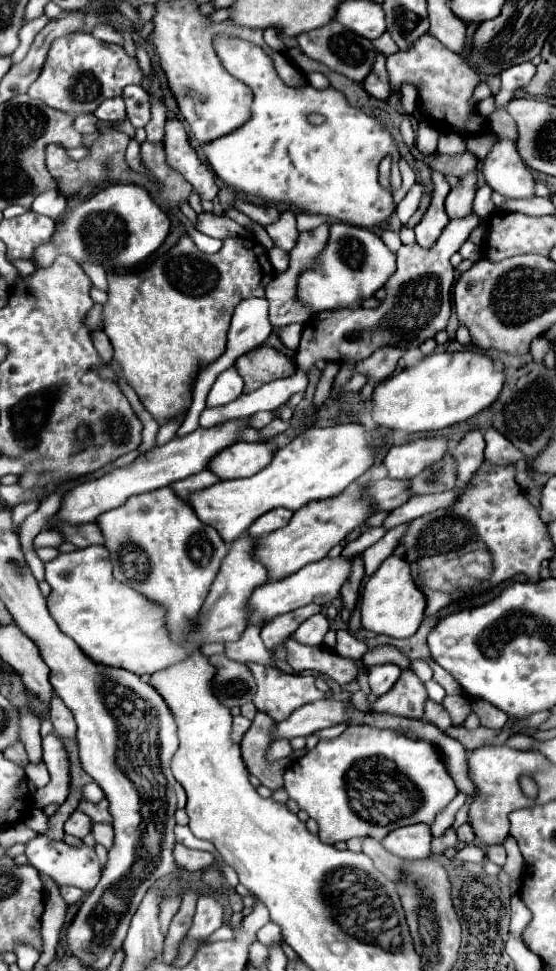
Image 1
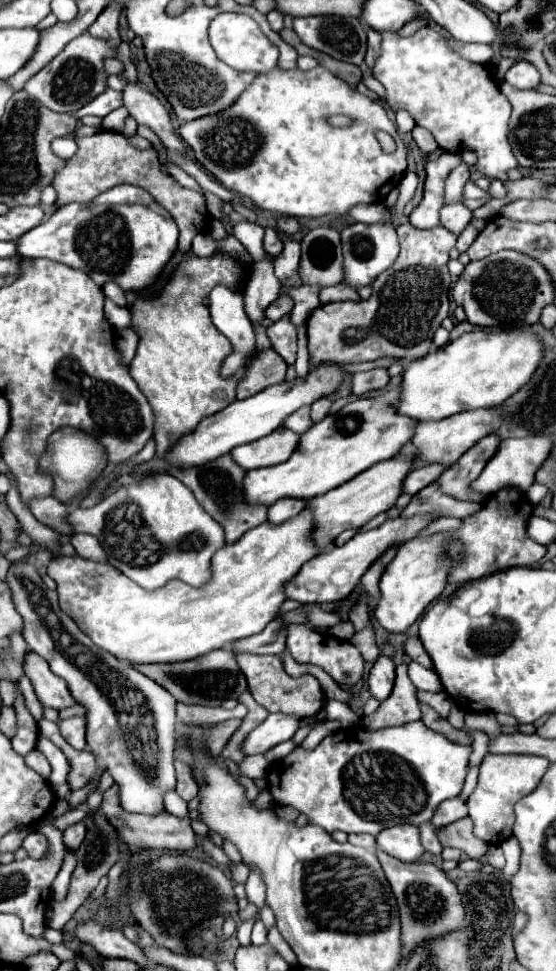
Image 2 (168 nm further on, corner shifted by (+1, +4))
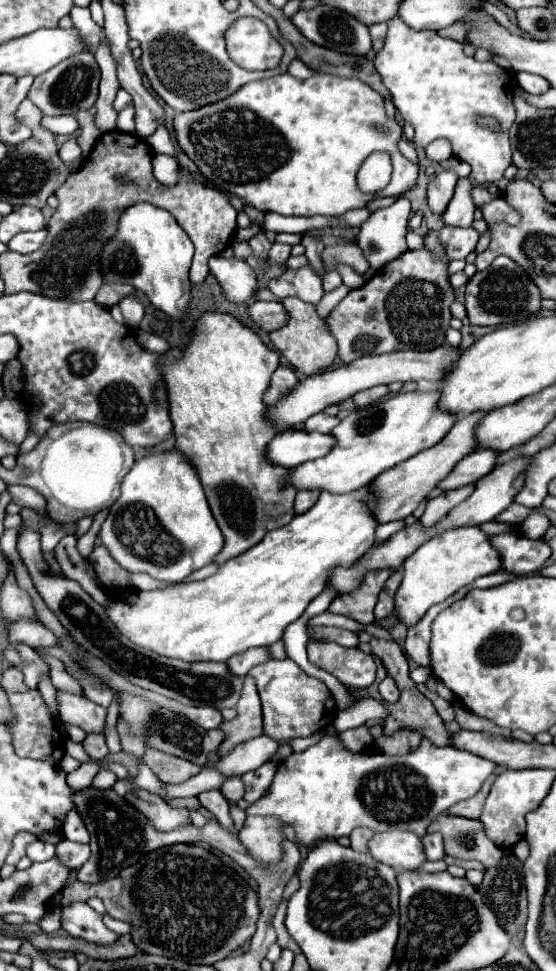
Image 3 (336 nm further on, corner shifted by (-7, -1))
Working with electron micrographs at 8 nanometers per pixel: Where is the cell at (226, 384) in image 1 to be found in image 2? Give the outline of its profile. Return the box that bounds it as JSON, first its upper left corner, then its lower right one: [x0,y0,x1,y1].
[210,285,254,379]

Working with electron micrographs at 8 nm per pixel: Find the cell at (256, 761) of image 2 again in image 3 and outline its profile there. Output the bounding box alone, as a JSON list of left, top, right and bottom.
[162,768,226,798]

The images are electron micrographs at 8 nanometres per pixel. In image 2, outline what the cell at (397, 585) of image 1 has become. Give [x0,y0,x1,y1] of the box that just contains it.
[374,535,448,633]

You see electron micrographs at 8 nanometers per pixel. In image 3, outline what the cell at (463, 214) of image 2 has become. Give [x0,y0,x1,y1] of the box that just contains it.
[440,226,480,260]

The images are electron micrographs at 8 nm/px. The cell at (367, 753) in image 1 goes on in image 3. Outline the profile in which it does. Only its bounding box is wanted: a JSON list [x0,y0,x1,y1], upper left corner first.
[246,736,496,848]

